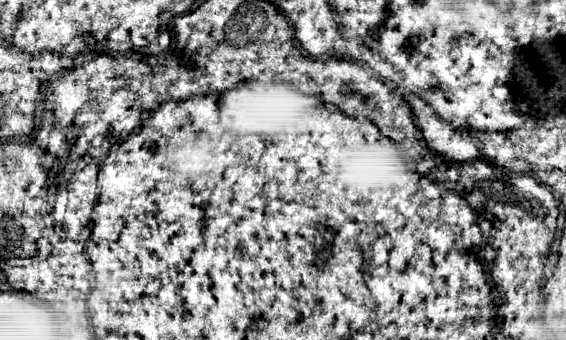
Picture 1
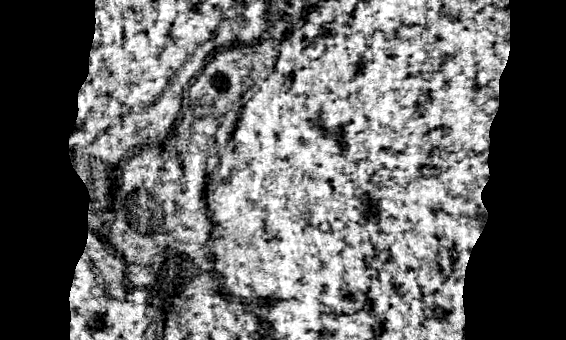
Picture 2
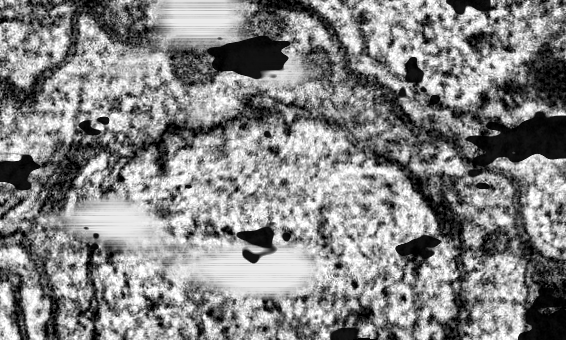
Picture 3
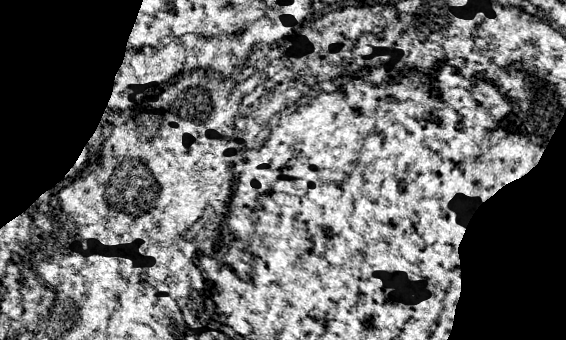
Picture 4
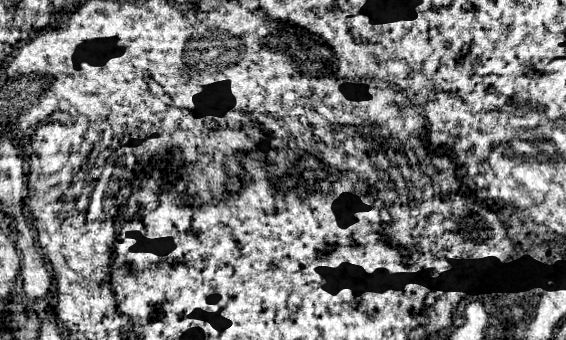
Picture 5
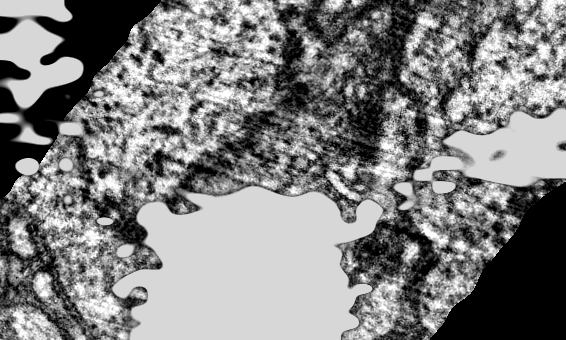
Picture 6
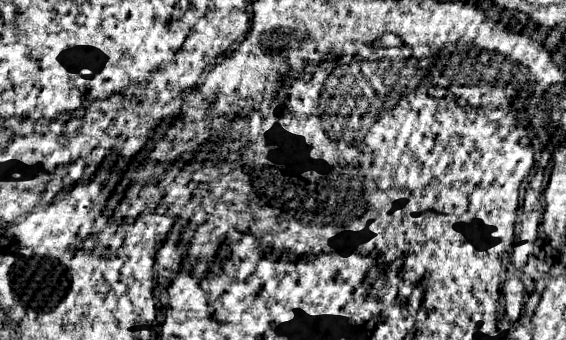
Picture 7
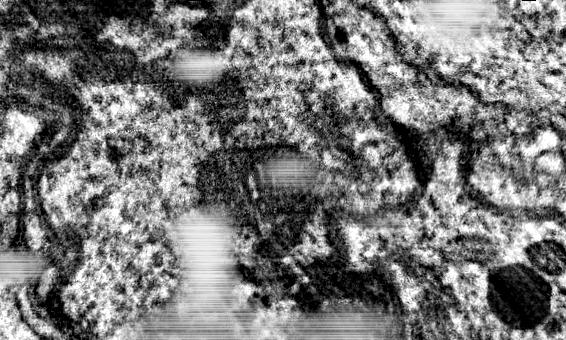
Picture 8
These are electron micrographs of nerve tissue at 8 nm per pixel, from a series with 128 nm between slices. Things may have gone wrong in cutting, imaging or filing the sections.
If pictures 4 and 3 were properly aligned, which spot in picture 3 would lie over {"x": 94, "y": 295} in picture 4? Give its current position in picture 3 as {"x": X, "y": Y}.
{"x": 82, "y": 60}

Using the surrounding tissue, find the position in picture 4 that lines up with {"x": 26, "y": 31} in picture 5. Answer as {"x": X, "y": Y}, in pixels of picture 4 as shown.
{"x": 36, "y": 326}

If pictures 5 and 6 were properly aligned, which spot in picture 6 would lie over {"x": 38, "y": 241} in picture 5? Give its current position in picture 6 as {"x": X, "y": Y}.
{"x": 65, "y": 294}

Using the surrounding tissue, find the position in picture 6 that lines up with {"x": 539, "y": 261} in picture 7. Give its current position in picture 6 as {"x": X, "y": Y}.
{"x": 26, "y": 295}

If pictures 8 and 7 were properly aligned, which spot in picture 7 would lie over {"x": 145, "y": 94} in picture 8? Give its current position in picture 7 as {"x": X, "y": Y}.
{"x": 425, "y": 90}

